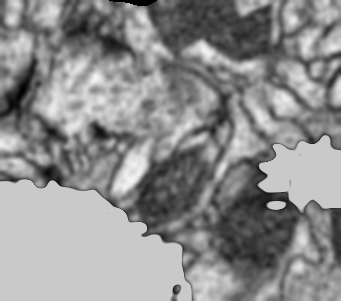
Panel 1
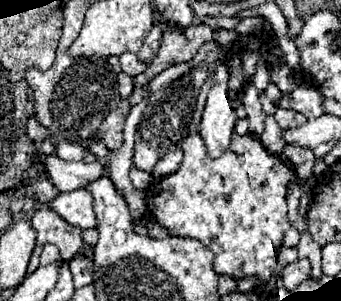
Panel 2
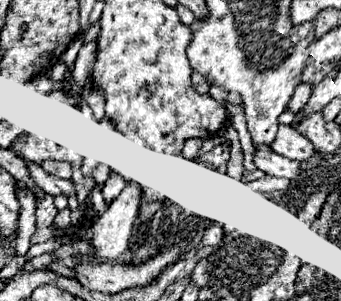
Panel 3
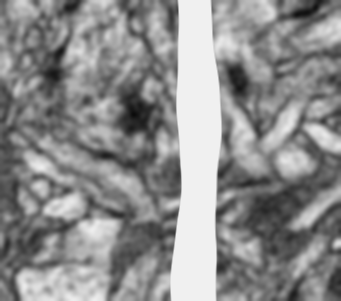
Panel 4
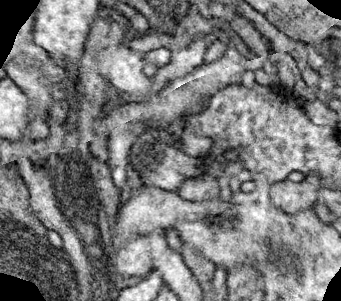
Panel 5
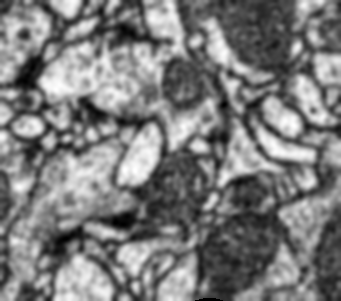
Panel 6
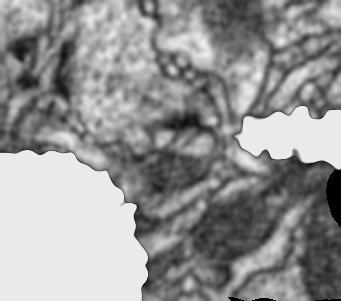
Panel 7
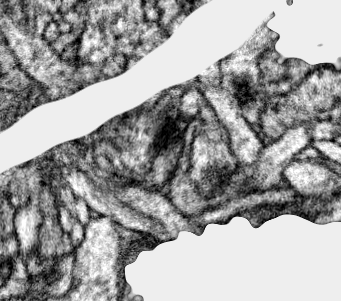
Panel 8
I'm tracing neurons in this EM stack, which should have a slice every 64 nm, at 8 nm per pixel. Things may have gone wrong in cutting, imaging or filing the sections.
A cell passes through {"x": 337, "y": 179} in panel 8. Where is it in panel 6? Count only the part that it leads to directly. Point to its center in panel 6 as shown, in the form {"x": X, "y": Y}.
{"x": 288, "y": 123}

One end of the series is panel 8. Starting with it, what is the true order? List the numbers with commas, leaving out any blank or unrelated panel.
8, 4, 5, 7, 3, 2, 1, 6

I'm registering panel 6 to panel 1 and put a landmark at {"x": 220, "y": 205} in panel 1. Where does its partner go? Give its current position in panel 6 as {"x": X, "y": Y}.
{"x": 219, "y": 217}

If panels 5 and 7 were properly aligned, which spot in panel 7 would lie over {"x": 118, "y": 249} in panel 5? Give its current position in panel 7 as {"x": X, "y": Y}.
{"x": 273, "y": 166}

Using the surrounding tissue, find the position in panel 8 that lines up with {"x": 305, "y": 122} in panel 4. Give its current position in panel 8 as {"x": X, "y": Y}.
{"x": 315, "y": 140}

